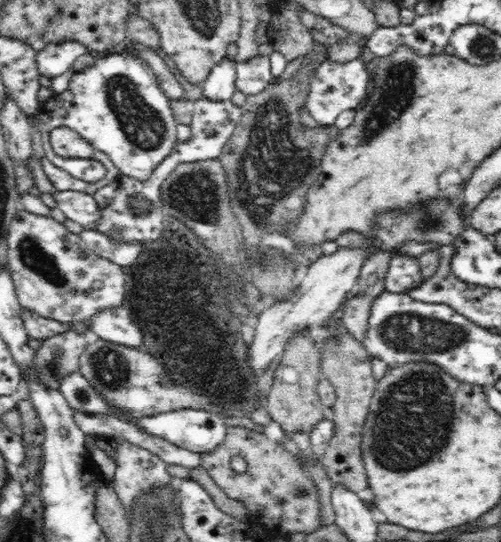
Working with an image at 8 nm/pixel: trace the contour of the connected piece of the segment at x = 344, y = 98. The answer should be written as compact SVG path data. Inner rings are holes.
M361 58L347 61L321 60L308 77L306 108L319 126L329 126L343 111L355 110L369 97L367 85L371 84L371 67Z

